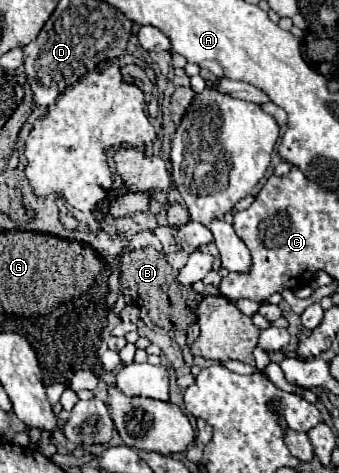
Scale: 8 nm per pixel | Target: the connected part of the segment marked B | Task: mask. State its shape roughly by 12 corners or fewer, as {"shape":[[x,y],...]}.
{"shape":[[153,246],[119,256],[121,288],[153,324],[187,330],[201,294]]}

